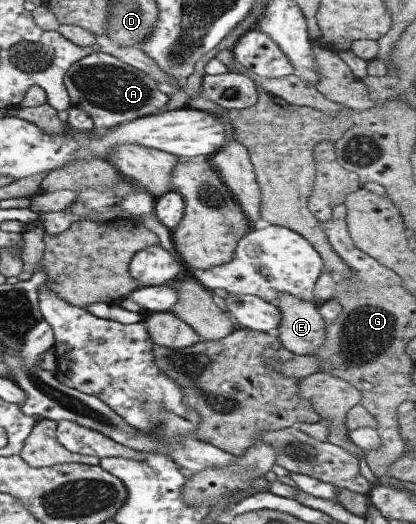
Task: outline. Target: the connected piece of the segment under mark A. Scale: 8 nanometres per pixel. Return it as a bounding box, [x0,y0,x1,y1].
[65,52,170,129]

